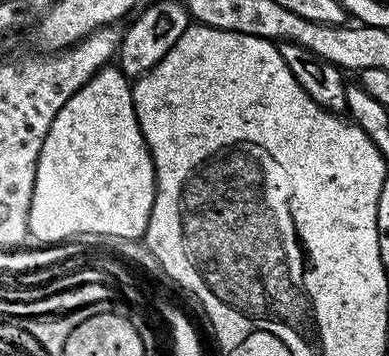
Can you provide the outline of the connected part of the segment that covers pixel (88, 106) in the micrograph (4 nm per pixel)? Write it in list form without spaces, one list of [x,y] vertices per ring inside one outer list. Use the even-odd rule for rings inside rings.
[[[107,65],[102,71],[97,71],[91,77],[91,81],[87,81],[87,85],[83,85],[83,89],[79,89],[71,97],[71,101],[67,101],[67,105],[63,105],[63,109],[59,109],[59,113],[55,113],[55,121],[51,121],[51,129],[47,129],[47,137],[43,141],[43,149],[39,153],[39,161],[37,162],[37,172],[35,173],[35,193],[31,199],[31,205],[29,206],[29,233],[35,240],[38,239],[38,244],[41,245],[54,245],[60,244],[62,241],[72,240],[74,237],[81,237],[77,235],[84,235],[84,237],[90,237],[93,234],[107,234],[116,237],[129,238],[134,240],[140,240],[145,234],[147,225],[149,224],[149,218],[151,217],[151,209],[153,208],[153,202],[155,201],[155,193],[157,192],[157,182],[155,181],[155,169],[153,168],[153,158],[149,152],[149,147],[145,143],[145,138],[141,132],[141,126],[137,120],[137,114],[135,113],[135,105],[133,104],[133,83],[130,76],[124,75],[121,72],[120,66]]]

